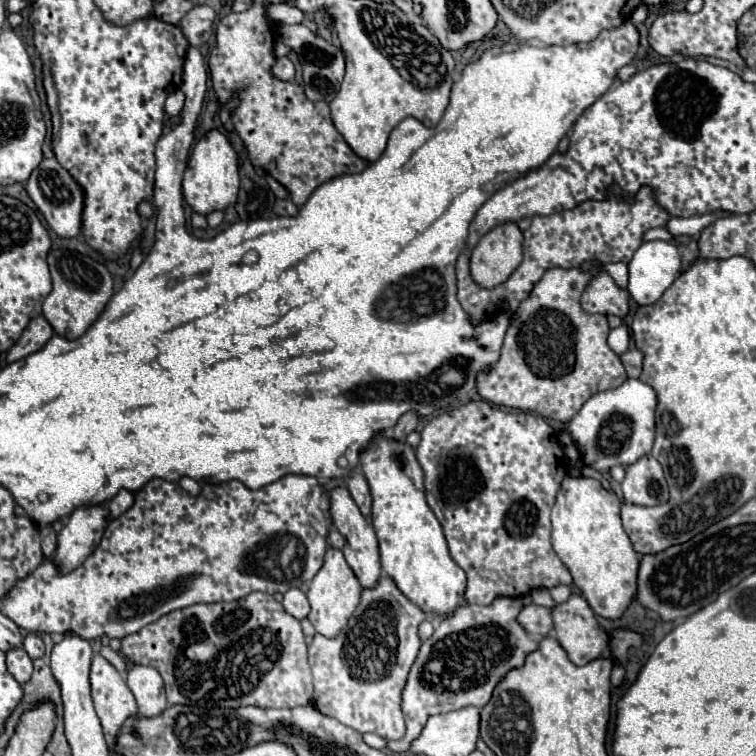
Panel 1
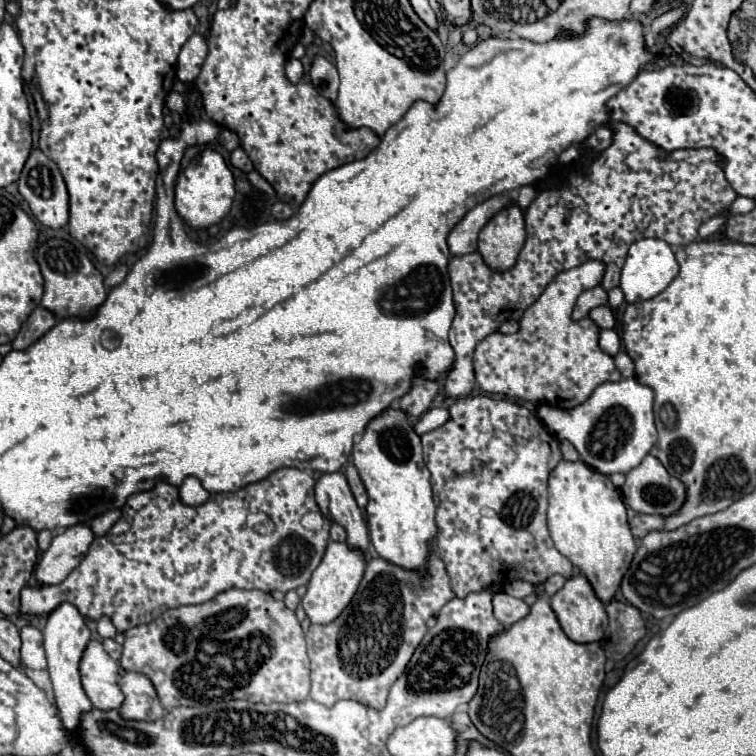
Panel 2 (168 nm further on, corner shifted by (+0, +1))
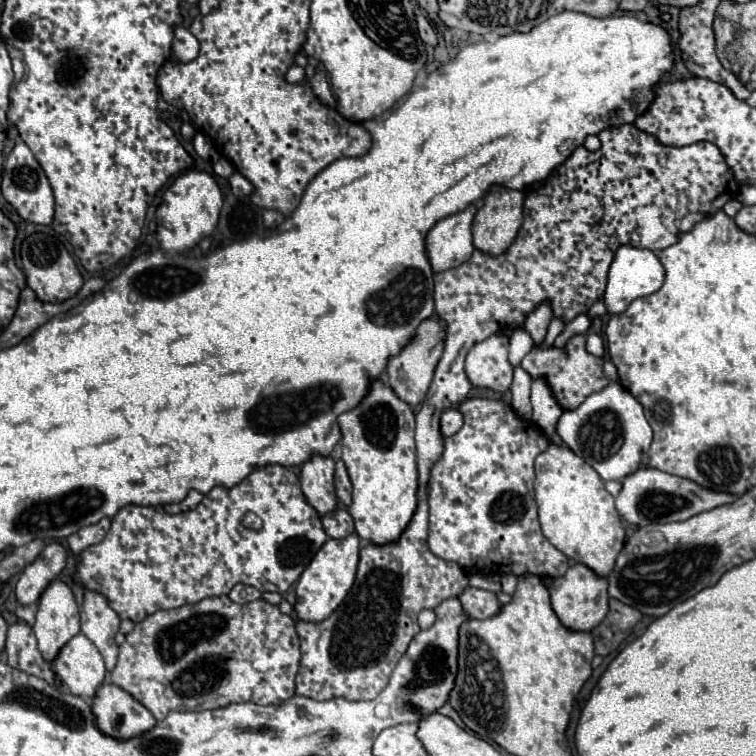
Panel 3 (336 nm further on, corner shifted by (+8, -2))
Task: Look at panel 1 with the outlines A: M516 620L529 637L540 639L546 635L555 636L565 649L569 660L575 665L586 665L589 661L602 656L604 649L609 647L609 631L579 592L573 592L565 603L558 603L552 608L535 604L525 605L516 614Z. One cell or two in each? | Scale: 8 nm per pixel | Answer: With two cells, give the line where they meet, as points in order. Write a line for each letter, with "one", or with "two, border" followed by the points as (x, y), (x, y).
A: two, border (550, 608), (551, 622), (552, 635)

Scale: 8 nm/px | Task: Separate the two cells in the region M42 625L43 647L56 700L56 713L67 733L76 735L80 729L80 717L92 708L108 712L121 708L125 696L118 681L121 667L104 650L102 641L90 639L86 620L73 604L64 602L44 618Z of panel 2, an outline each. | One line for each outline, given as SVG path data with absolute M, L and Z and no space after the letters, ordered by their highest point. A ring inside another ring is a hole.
M67 602L53 610L48 617L44 618L44 622L47 624L42 625L43 647L48 664L47 668L51 676L50 680L53 683L56 713L66 732L76 735L80 729L80 717L83 717L86 712L91 712L94 708L83 690L79 671L85 648L90 642L90 629L77 608Z
M91 640L79 665L83 690L94 708L108 712L121 708L125 696L118 681L121 667L104 650L102 641Z

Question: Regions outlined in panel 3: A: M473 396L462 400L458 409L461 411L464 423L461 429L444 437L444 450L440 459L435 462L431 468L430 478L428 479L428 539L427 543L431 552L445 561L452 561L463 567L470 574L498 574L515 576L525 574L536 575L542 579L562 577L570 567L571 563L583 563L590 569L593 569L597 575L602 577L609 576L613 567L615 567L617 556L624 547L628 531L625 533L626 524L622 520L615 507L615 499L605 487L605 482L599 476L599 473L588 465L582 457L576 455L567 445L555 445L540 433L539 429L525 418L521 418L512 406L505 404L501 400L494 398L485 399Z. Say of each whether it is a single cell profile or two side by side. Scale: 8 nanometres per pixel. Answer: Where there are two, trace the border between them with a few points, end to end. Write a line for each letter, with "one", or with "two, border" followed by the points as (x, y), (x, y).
A: two, border (549, 440), (533, 461), (533, 496), (537, 507), (537, 519), (542, 534), (571, 562)

